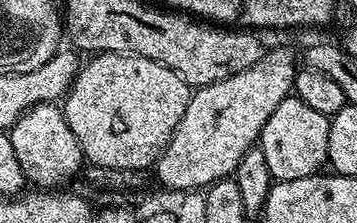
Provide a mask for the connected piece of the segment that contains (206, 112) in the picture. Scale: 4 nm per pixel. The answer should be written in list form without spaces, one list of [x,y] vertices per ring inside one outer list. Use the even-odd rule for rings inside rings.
[[[275,51],[264,54],[259,62],[254,63],[249,69],[245,69],[241,73],[237,73],[233,77],[229,77],[225,81],[217,81],[213,85],[205,85],[204,87],[192,90],[191,100],[189,105],[185,105],[185,113],[181,117],[181,121],[177,125],[177,129],[173,133],[173,137],[167,142],[167,147],[159,154],[158,159],[153,164],[154,178],[159,178],[164,183],[166,190],[171,193],[188,193],[198,192],[200,189],[207,189],[210,185],[219,180],[226,180],[228,177],[234,176],[235,170],[239,167],[240,161],[245,157],[245,153],[252,150],[259,142],[259,134],[265,125],[265,121],[269,121],[269,116],[273,114],[273,109],[277,109],[277,105],[281,105],[281,101],[288,98],[292,94],[295,85],[295,73],[297,70],[297,63],[295,64],[289,56],[283,51]]]

